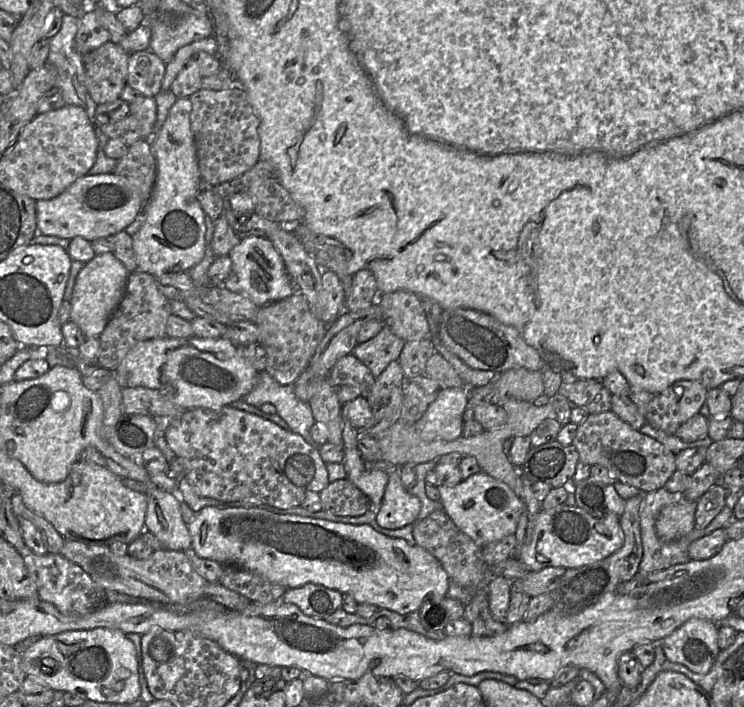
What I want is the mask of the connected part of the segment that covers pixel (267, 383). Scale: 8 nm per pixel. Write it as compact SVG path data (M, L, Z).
M266 371L258 372L256 384L253 389L246 394L242 400L246 403L260 408L264 403L272 403L276 408L276 413L287 423L290 431L301 435L308 443L316 445L311 437L311 427L316 422L312 413L312 409L308 402L300 400L294 391L294 383L282 385L271 377Z

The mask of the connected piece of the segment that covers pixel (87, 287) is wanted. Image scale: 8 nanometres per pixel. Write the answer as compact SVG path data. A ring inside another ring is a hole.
M111 252L95 255L78 273L71 298L70 320L82 331L85 337L99 337L112 314L120 304L126 289L130 272Z

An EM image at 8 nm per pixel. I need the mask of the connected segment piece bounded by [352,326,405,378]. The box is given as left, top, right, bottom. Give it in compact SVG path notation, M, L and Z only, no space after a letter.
M385 326L373 338L363 343L358 343L354 356L361 361L377 378L392 361L397 361L405 341L395 335Z

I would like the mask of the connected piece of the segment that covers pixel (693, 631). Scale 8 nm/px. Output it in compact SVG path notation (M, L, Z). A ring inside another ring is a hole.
M691 618L661 640L666 657L695 673L707 673L720 648L719 625L711 620Z

